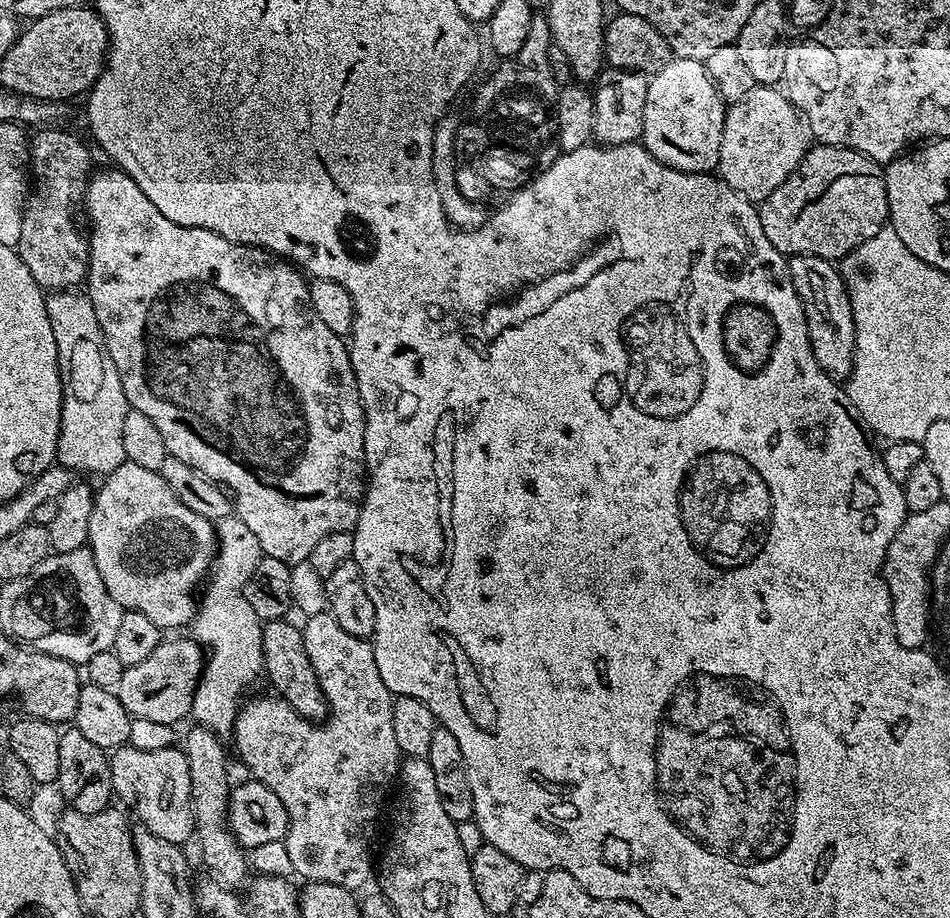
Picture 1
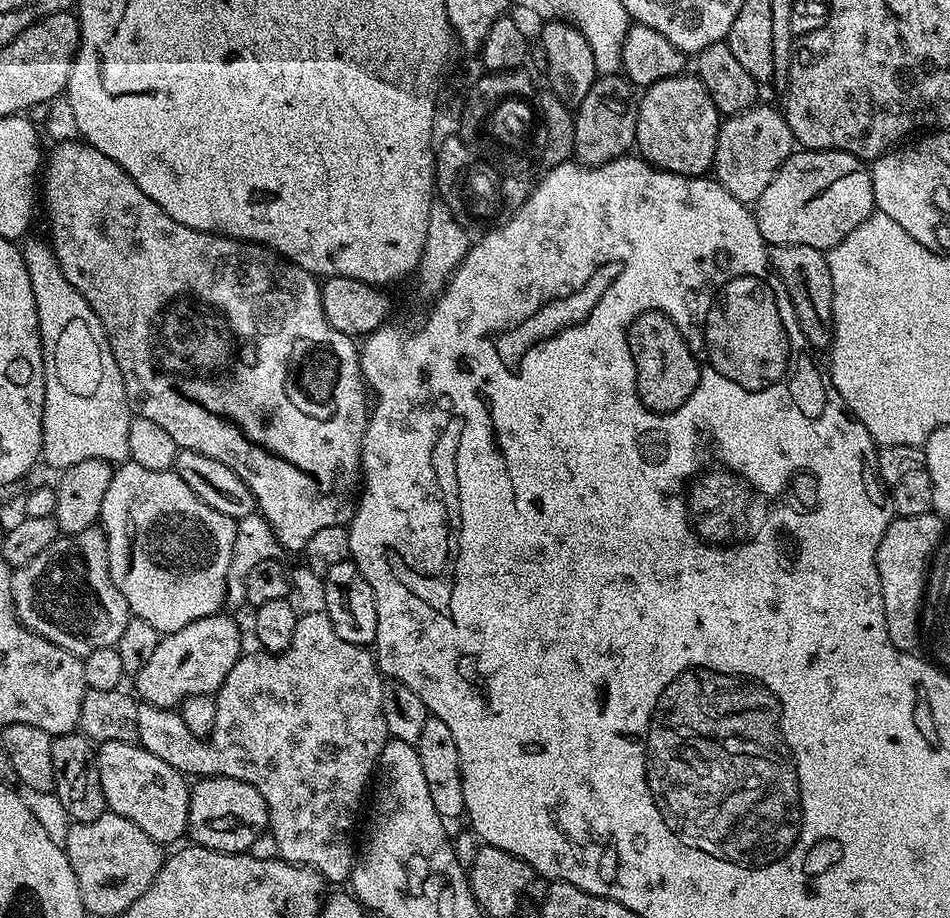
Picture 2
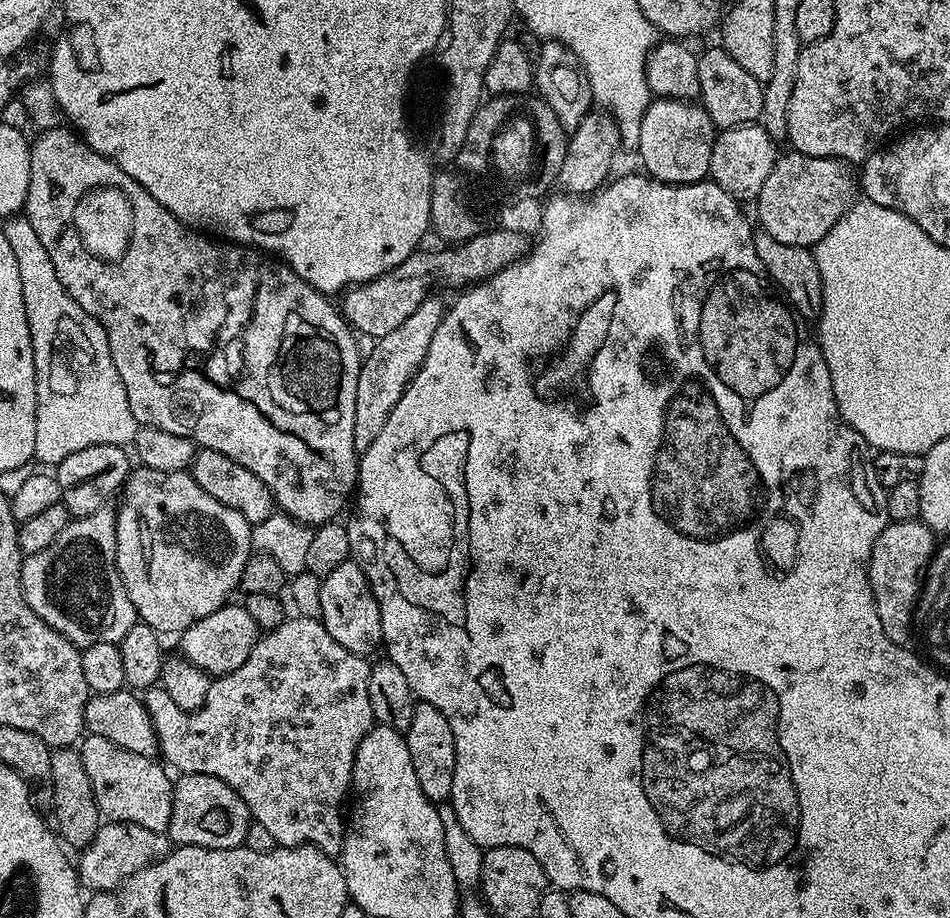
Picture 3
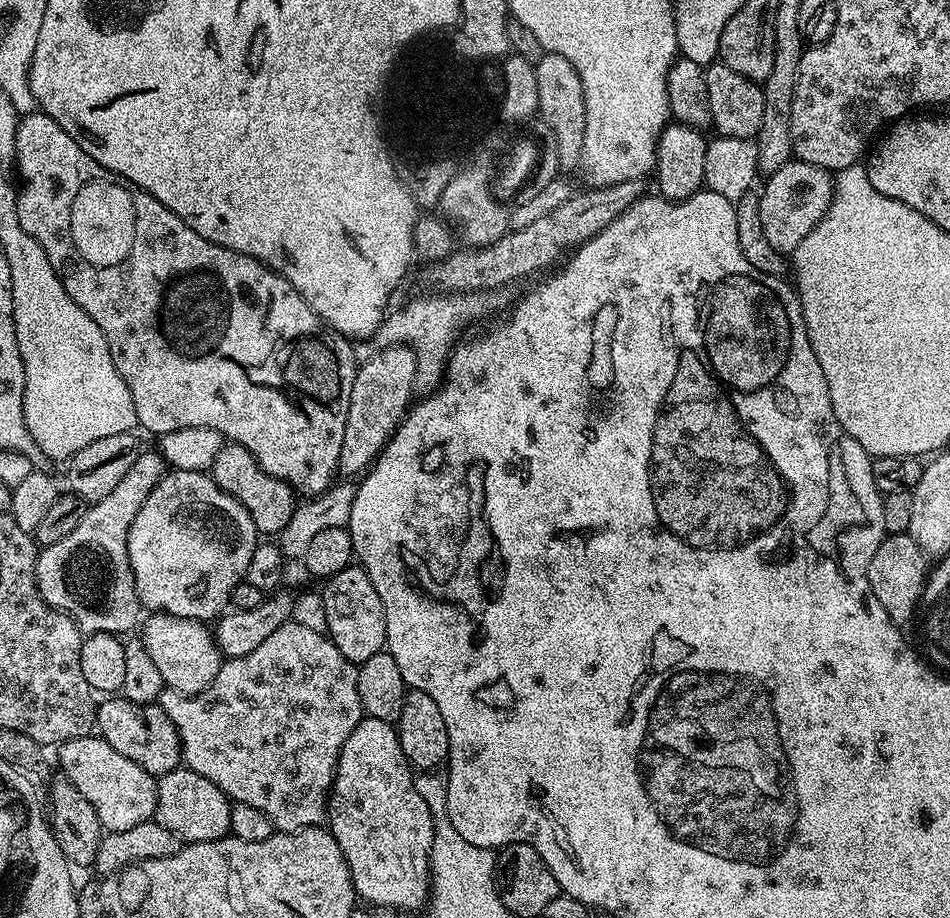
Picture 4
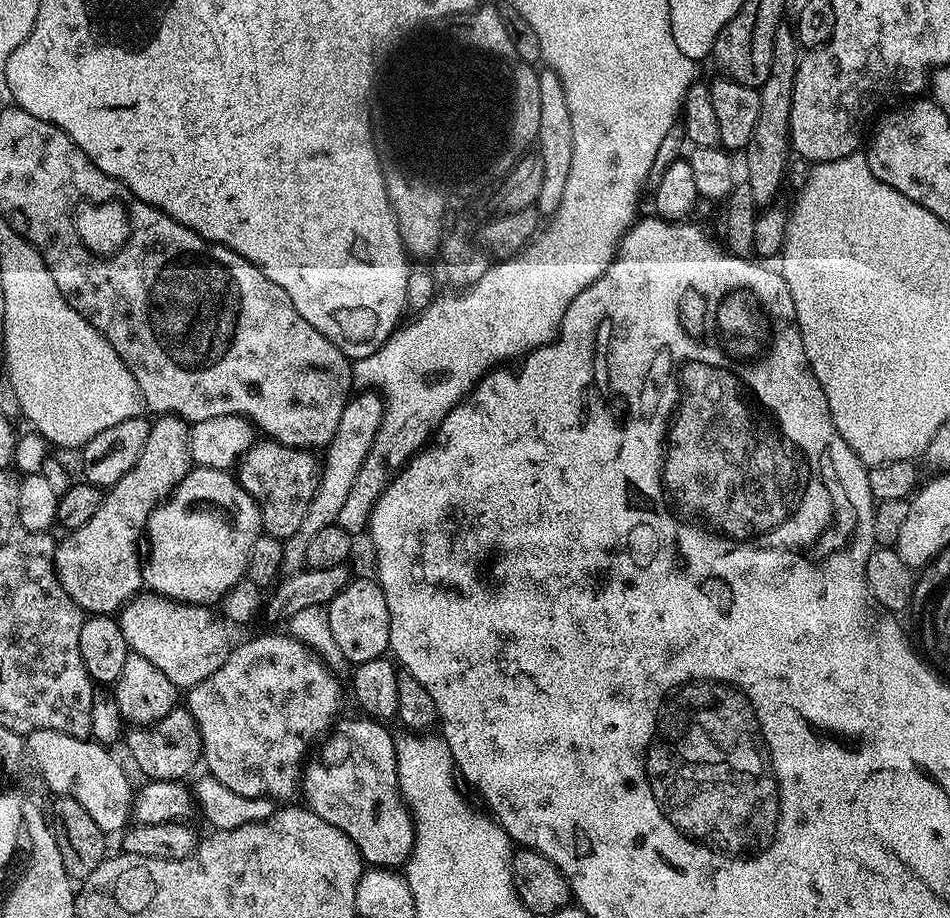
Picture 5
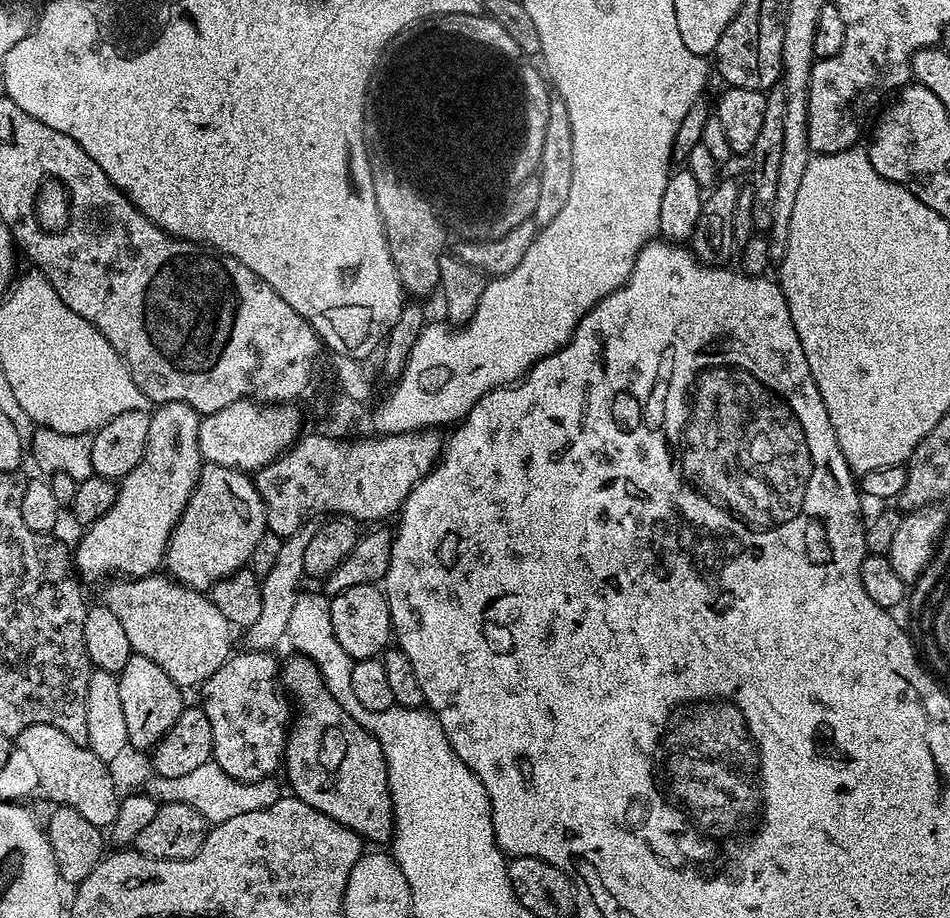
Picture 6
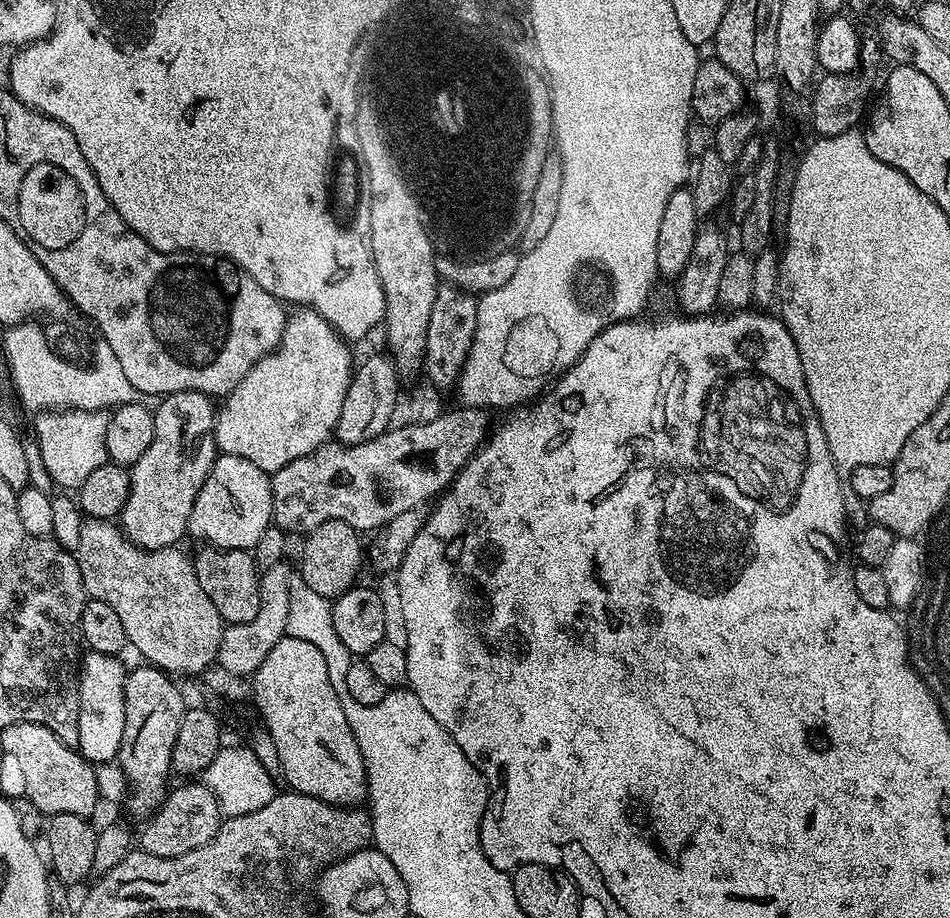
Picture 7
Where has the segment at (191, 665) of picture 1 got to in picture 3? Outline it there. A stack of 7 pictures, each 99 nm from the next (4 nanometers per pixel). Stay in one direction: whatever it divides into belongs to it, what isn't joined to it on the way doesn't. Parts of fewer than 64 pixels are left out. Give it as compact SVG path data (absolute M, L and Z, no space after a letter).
M229 602L214 610L214 614L206 614L206 618L194 622L186 631L179 633L178 640L184 651L181 652L183 659L215 678L230 674L230 670L238 670L238 666L250 658L250 650L254 650L261 635L261 628L256 625L254 618L250 618L250 614L246 614L243 603Z

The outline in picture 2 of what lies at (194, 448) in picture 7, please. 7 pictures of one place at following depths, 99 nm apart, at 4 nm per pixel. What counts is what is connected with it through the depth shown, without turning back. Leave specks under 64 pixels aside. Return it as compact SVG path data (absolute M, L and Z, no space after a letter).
M93 526L78 534L61 535L34 562L15 569L12 574L12 605L16 617L34 634L54 642L60 648L70 650L81 658L90 655L99 648L111 648L122 638L122 630L126 630L130 613L126 598L114 586L114 578L110 578L110 562L108 561L108 540L104 529Z

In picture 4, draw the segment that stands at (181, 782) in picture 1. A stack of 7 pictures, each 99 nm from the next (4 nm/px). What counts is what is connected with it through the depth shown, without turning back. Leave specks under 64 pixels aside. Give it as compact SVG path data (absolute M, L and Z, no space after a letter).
M99 734L79 736L59 745L59 771L82 794L86 802L94 806L94 814L98 814L98 822L105 833L118 830L130 830L134 826L149 823L155 817L158 794L156 793L157 777L152 776L138 762L130 762L110 746Z

